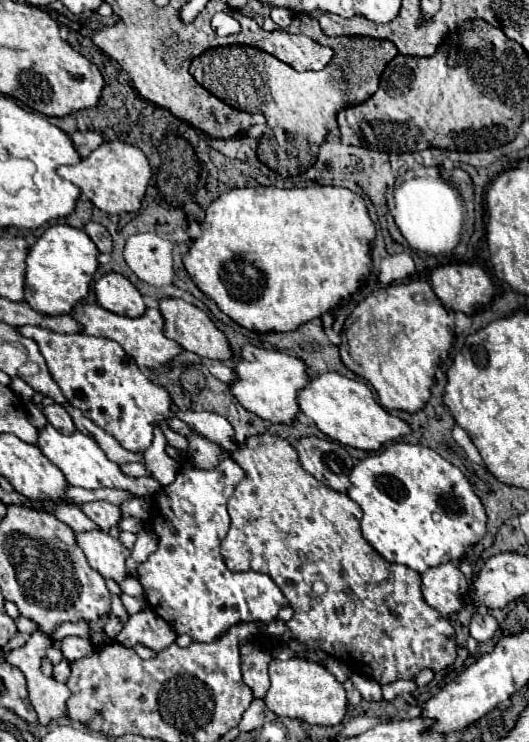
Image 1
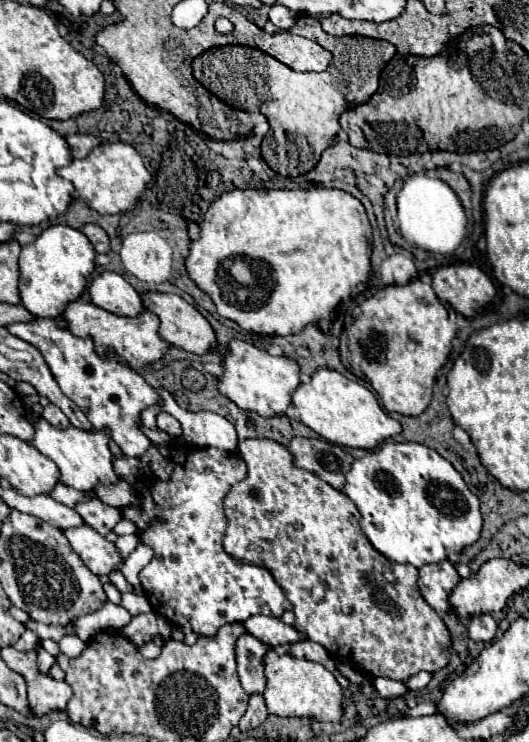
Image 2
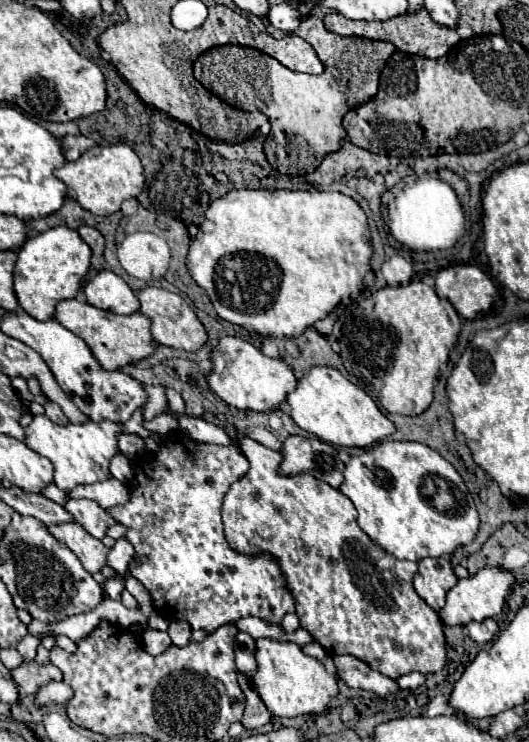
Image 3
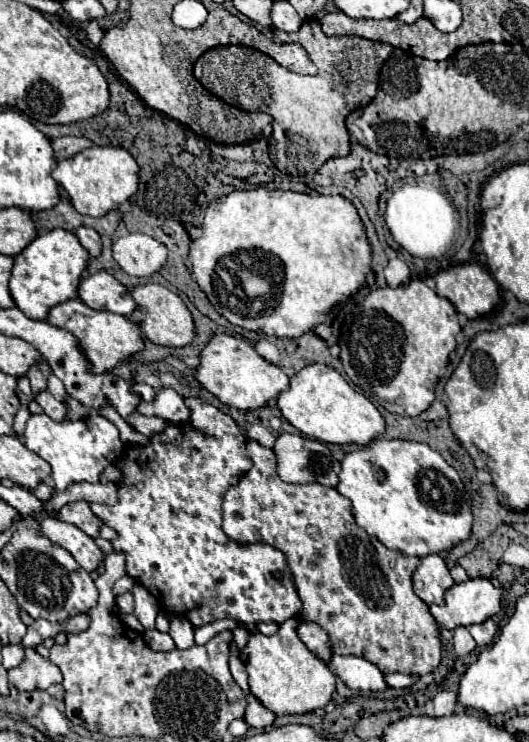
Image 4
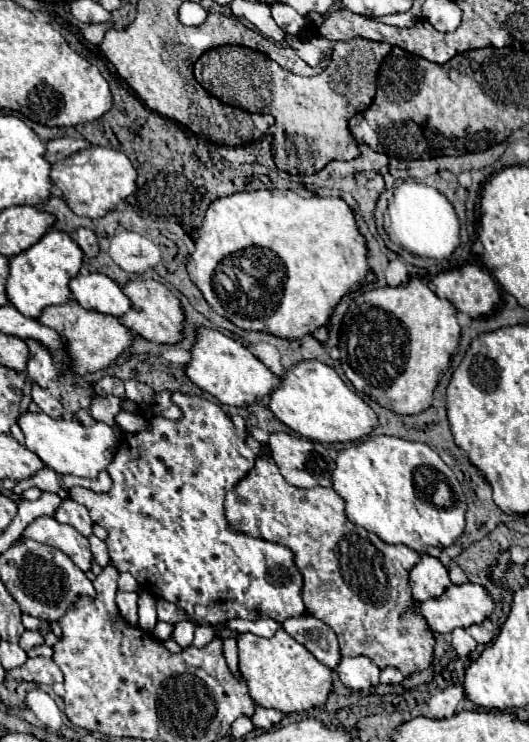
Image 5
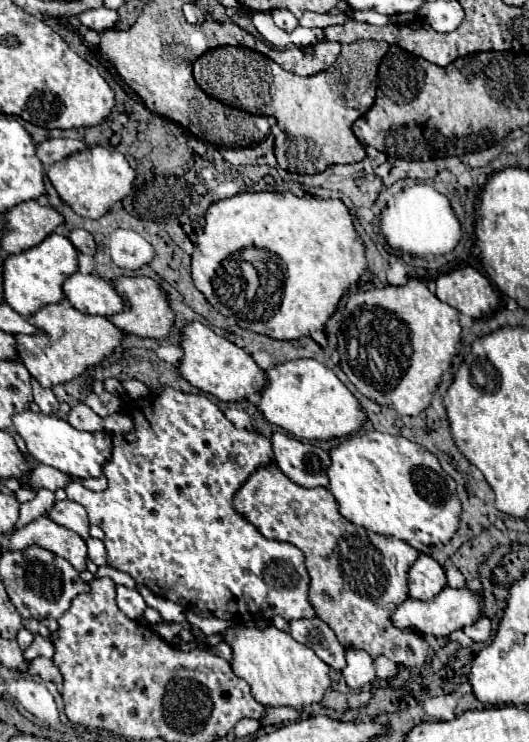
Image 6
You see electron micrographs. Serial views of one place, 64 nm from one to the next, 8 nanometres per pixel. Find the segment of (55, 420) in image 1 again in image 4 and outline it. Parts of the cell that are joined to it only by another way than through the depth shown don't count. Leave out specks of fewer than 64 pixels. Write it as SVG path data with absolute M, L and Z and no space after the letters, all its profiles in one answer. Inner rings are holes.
M48 390L36 394L36 402L44 408L44 412L54 420L54 422L62 422L66 418L66 408L60 400L56 400Z

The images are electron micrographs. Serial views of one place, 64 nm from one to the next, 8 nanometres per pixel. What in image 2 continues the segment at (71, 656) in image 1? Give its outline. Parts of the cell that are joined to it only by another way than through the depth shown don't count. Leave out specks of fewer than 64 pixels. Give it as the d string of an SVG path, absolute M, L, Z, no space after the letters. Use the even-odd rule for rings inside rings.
M64 636L60 642L58 642L62 654L70 656L70 658L78 658L82 654L82 648L86 648L86 642L78 640L78 636Z

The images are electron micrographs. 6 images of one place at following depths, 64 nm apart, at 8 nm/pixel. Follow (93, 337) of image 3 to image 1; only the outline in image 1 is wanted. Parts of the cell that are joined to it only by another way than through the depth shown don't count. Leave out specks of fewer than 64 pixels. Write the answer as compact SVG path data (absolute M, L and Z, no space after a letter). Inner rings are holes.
M84 304L82 312L74 312L74 318L80 320L86 334L116 340L126 350L126 354L130 354L136 360L136 364L140 368L152 370L152 368L166 366L182 352L182 346L178 342L164 336L164 322L162 322L160 310L146 310L146 314L140 318L126 318L126 316L118 316L98 304Z

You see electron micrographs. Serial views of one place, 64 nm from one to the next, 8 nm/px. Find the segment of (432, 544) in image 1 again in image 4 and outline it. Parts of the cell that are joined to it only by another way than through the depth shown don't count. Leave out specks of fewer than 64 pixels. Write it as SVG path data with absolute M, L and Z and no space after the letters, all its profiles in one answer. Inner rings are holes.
M376 438L342 460L336 490L350 498L360 528L406 556L442 554L470 538L472 506L458 472L428 444Z

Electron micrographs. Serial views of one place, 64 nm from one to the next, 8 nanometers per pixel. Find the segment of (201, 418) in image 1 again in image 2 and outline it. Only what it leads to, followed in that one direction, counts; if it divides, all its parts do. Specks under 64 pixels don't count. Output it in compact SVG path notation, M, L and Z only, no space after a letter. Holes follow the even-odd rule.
M158 388L162 402L156 406L150 406L142 414L142 422L150 430L158 430L156 426L156 414L168 412L172 414L184 430L184 438L192 446L216 446L226 452L234 452L238 446L236 430L234 426L216 412L188 412L176 404L176 400L162 388Z

